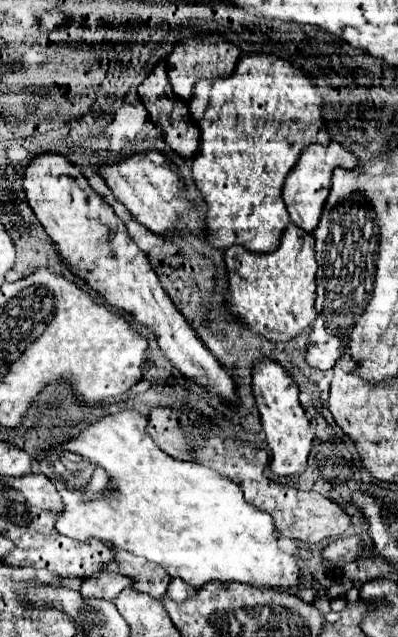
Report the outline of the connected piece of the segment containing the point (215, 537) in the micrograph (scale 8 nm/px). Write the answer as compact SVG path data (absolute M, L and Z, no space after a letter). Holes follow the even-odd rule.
M119 411L115 415L103 415L97 421L89 423L69 441L63 441L51 449L37 453L35 461L43 475L55 483L57 491L63 497L63 511L57 515L55 529L73 539L97 537L101 541L112 542L117 547L131 551L133 555L145 557L157 565L161 565L171 577L181 577L185 583L201 587L207 581L239 581L249 583L253 587L295 587L299 585L301 569L297 559L283 553L277 545L277 535L273 527L273 519L259 511L253 503L245 501L241 487L227 477L219 475L215 469L209 469L199 463L177 461L169 457L165 451L157 447L149 433L145 431L147 417L137 411ZM63 453L77 453L87 459L91 465L103 467L111 477L115 487L105 491L101 499L83 499L75 495L75 489L69 489L67 483L67 467L61 463ZM161 475L169 475L169 489Z

